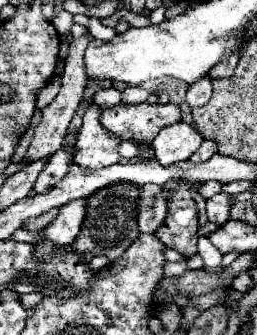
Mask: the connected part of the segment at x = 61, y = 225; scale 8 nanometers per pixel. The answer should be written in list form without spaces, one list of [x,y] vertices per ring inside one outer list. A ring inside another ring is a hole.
[[[71,201],[59,209],[55,221],[41,231],[41,239],[49,239],[55,247],[67,247],[75,241],[85,219],[85,201]]]

